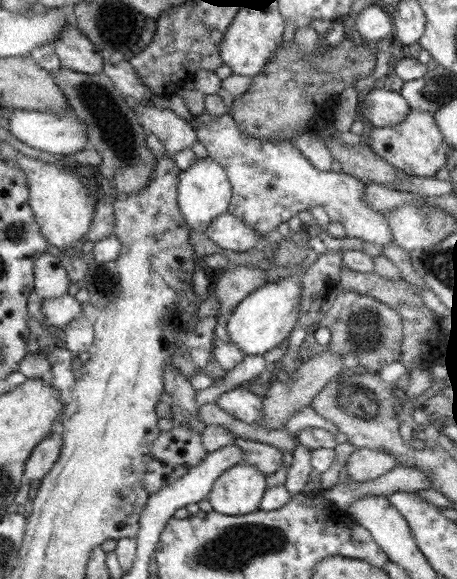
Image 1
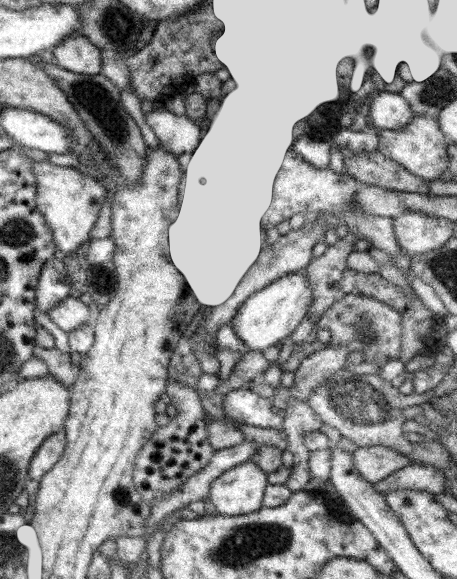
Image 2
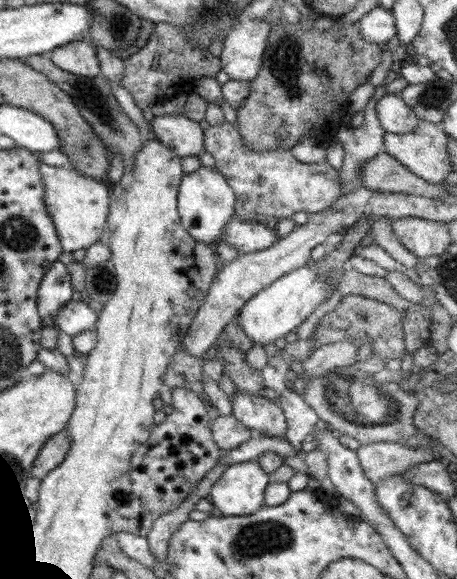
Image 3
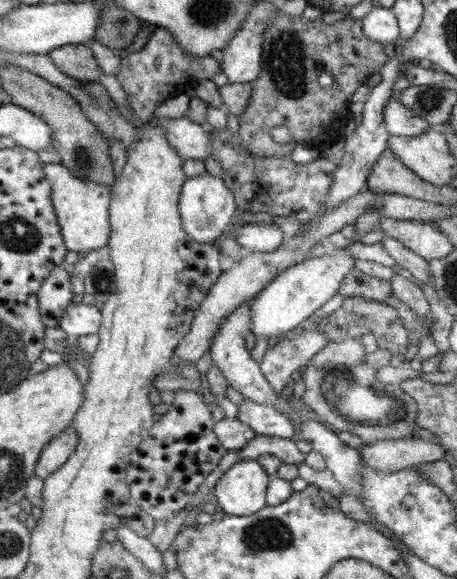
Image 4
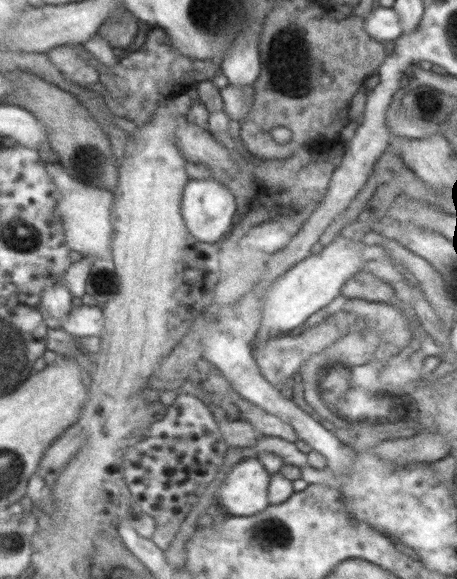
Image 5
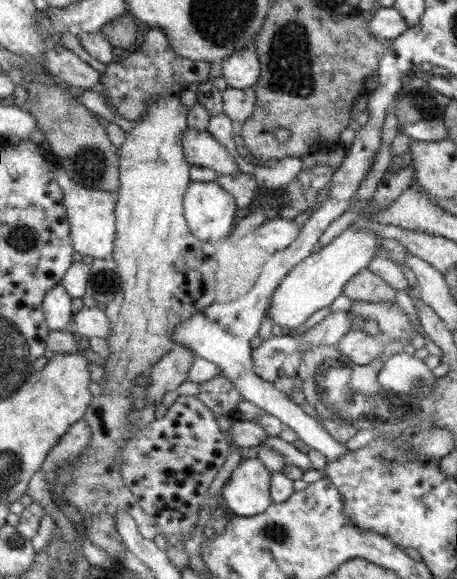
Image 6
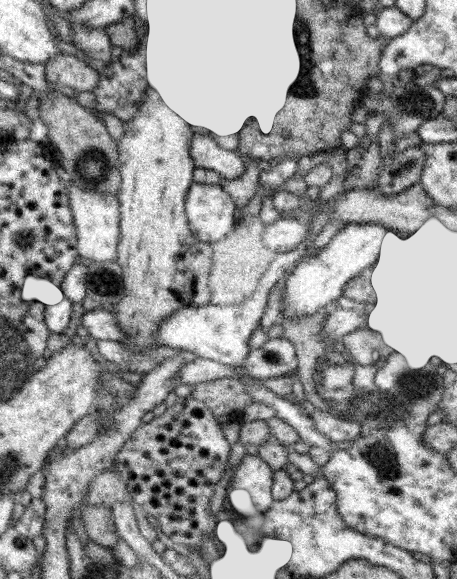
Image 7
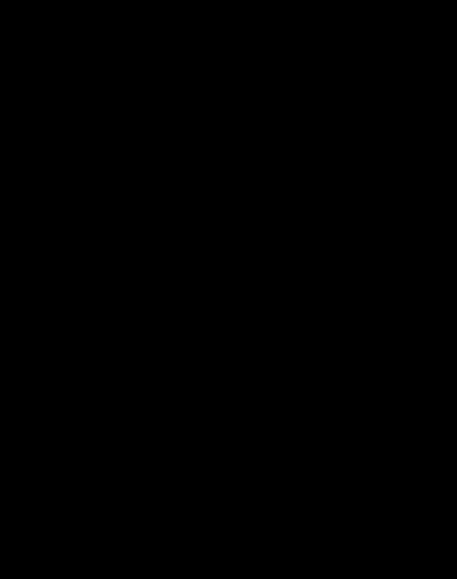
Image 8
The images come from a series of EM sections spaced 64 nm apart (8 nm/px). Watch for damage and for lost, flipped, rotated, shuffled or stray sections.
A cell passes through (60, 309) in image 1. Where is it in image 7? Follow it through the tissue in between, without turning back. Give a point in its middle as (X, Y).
(101, 325)

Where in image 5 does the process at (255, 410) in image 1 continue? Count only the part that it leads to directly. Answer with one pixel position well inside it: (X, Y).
(267, 425)

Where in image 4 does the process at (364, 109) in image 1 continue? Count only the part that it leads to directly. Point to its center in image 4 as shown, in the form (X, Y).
(399, 121)

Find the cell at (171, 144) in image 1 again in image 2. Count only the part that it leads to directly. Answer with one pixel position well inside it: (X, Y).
(176, 135)

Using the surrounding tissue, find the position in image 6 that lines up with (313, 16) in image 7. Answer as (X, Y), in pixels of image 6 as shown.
(313, 16)

